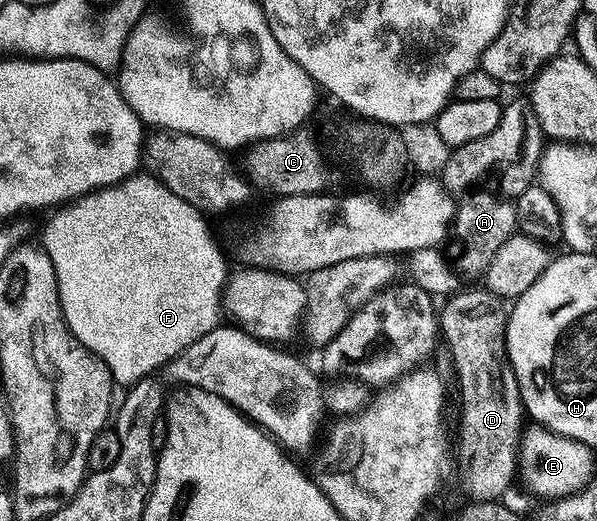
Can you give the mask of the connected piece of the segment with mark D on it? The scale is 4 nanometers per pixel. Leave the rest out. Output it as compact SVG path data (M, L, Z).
M478 287L478 289L460 290L452 294L446 301L445 305L439 311L439 333L445 341L450 345L449 353L453 356L453 365L457 368L457 385L459 388L459 399L471 399L471 405L467 409L459 409L459 411L467 411L467 423L469 423L469 433L471 433L471 441L475 441L475 447L479 447L477 451L477 461L475 461L475 487L467 487L468 494L472 497L473 501L496 501L514 484L513 476L519 473L519 450L521 447L521 434L523 432L523 424L521 425L521 417L523 418L523 406L521 403L521 392L517 386L517 380L513 374L513 368L509 362L509 354L505 352L505 332L509 326L509 319L507 316L507 309L504 300L496 296L496 294L489 290Z

